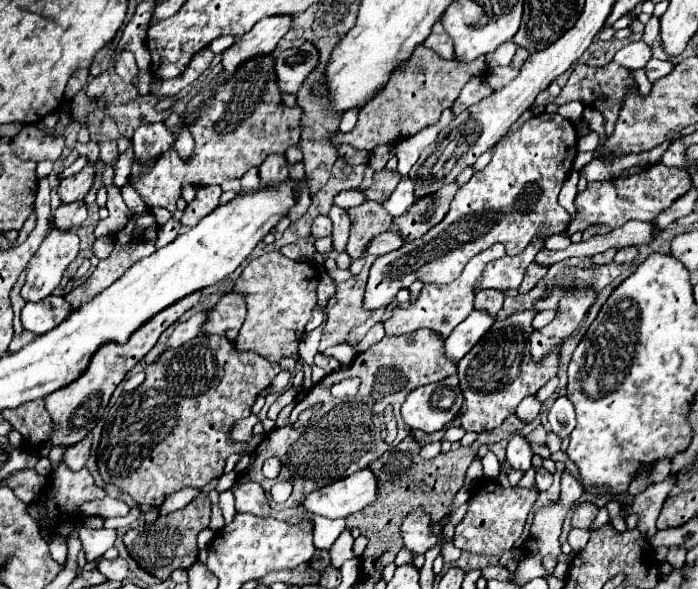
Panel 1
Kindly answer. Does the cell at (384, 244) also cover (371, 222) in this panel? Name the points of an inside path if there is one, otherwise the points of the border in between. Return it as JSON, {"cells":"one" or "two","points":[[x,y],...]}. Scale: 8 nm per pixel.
{"cells":"two","points":[[365,255],[368,249],[368,244],[371,243],[371,241],[375,239],[376,236],[383,235],[384,232],[391,231]]}

